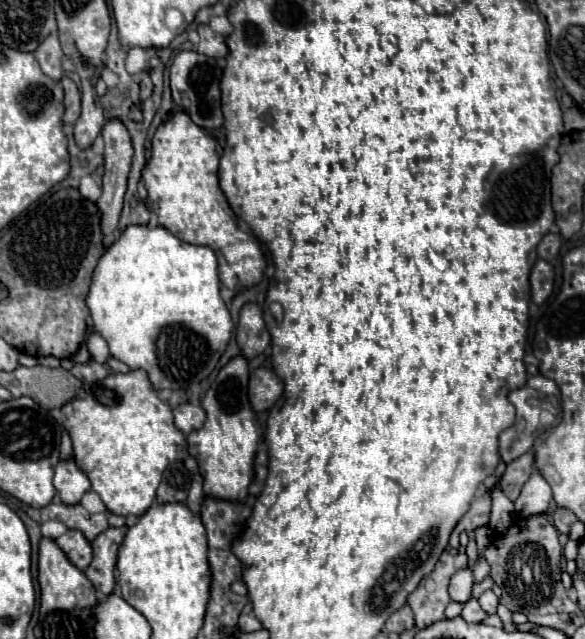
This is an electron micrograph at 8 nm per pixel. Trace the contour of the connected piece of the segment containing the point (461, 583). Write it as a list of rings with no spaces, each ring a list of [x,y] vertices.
[[[465,568],[461,572],[457,572],[453,578],[451,578],[451,584],[449,584],[449,594],[451,594],[451,600],[461,600],[465,602],[469,596],[471,596],[471,588],[473,588],[474,576],[471,574],[471,568]]]

